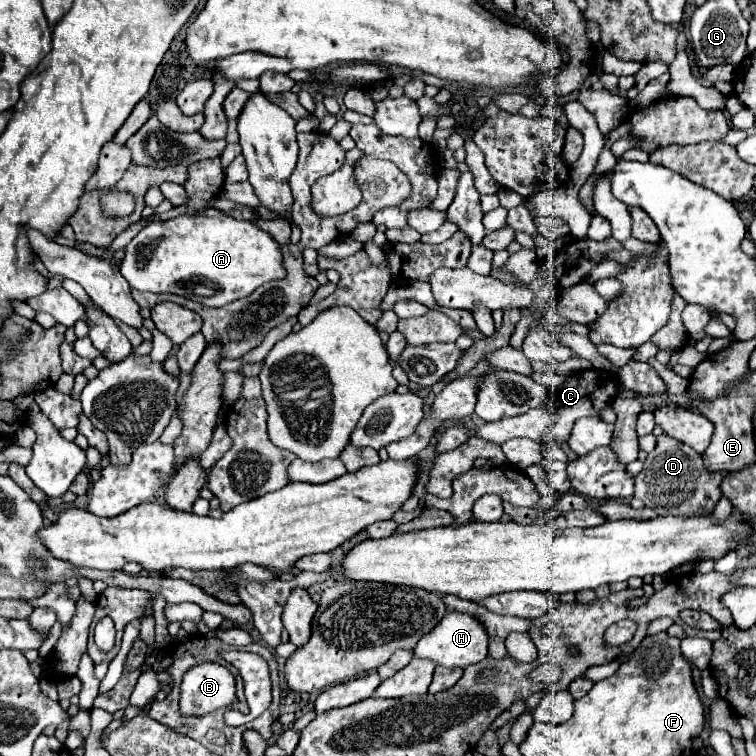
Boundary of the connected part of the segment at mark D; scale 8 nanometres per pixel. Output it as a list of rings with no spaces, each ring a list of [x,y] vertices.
[[[662,434],[658,436],[656,448],[646,456],[642,472],[636,476],[634,498],[640,498],[648,508],[654,508],[662,516],[684,516],[700,508],[712,510],[722,496],[720,482],[722,474],[708,472],[702,464],[702,454],[672,436]]]

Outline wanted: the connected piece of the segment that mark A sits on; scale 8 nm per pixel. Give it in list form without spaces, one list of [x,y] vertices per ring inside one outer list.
[[[184,214],[142,228],[126,246],[120,274],[134,290],[172,292],[214,308],[250,296],[258,286],[286,276],[286,270],[280,244],[254,222]]]

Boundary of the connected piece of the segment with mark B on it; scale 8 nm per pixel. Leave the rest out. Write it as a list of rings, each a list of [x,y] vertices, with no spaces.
[[[198,664],[184,674],[180,712],[184,716],[202,716],[218,708],[230,708],[236,702],[234,676],[220,664]]]

